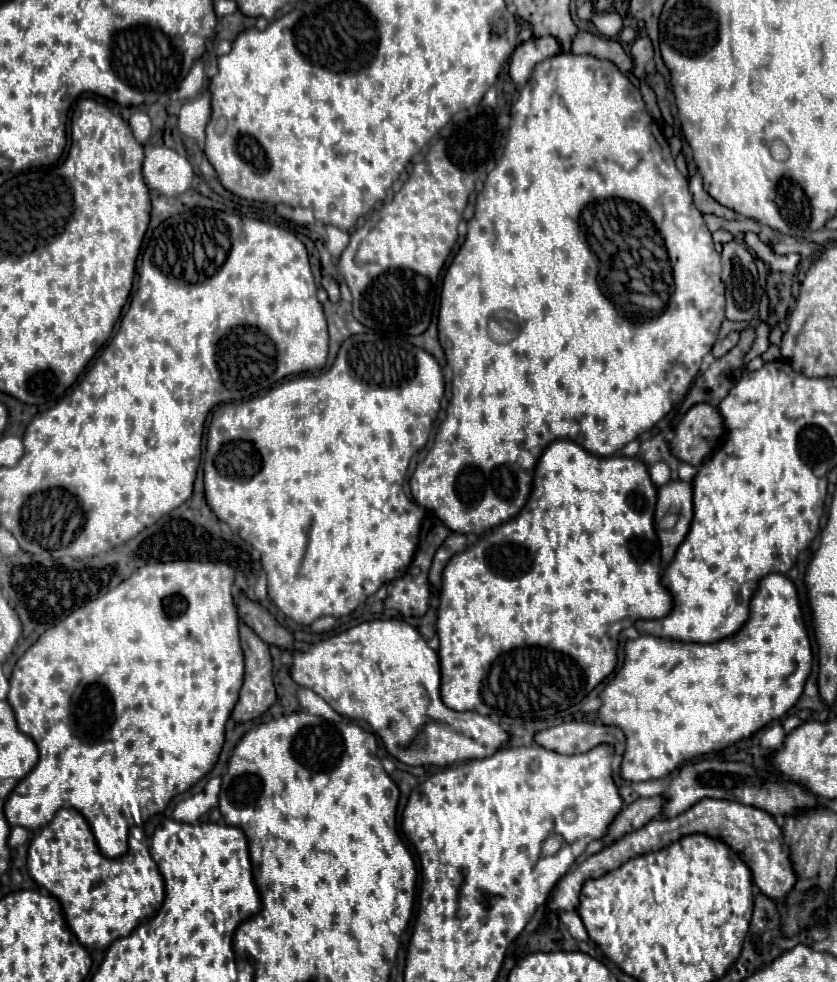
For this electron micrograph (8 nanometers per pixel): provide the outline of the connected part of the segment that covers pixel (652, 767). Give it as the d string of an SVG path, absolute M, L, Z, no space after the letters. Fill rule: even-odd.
M775 572L761 578L749 604L749 620L729 638L713 644L673 642L649 634L627 640L625 662L599 694L601 708L597 710L597 718L603 724L617 726L625 732L621 778L629 782L665 778L681 762L707 752L719 752L761 730L771 720L785 716L803 692L811 672L811 660L811 642L799 610L797 590L787 576Z

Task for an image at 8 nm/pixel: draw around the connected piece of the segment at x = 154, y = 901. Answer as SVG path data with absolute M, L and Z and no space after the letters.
M73 808L59 810L55 814L55 818L45 828L39 830L39 834L33 838L33 842L29 846L27 866L29 866L29 874L33 876L33 880L61 902L63 914L65 914L65 920L67 920L71 932L77 936L77 940L85 948L105 950L117 938L129 936L141 922L151 920L155 916L155 912L159 912L163 898L165 898L163 876L149 854L149 840L145 836L143 828L139 828L137 844L131 848L131 852L127 852L127 858L111 860L99 852L87 820L83 820L83 816L79 812L75 812Z

